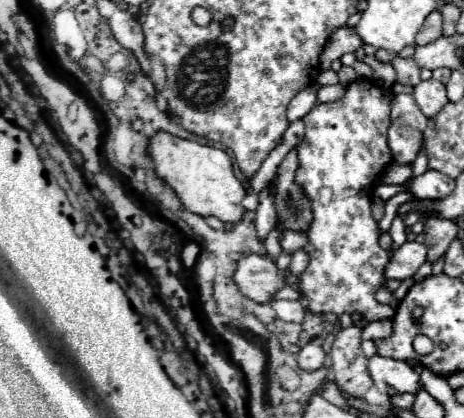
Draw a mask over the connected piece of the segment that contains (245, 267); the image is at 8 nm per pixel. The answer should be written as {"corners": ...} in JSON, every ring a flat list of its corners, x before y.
{"corners":[[245,255,233,275,241,293,257,303,271,303,273,295,287,287,285,277,273,259,261,255]]}

